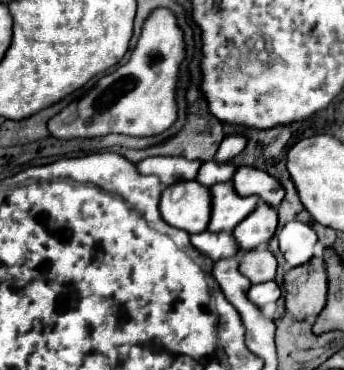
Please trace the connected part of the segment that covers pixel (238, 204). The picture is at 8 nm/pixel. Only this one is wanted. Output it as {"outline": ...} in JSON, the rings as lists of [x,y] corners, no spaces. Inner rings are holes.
{"outline":[[[231,181],[213,185],[211,197],[213,197],[213,209],[207,227],[209,231],[233,231],[241,223],[241,219],[245,219],[259,203],[257,195],[251,197],[237,195]]]}

